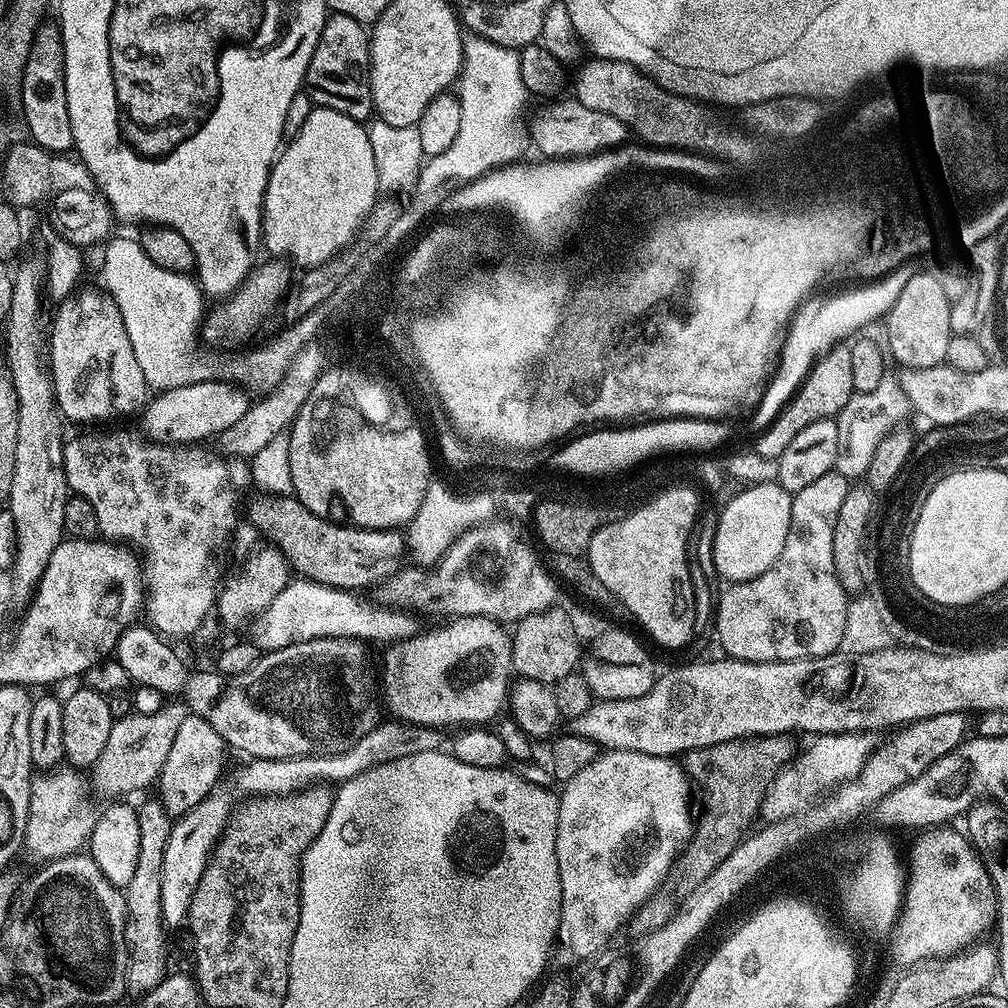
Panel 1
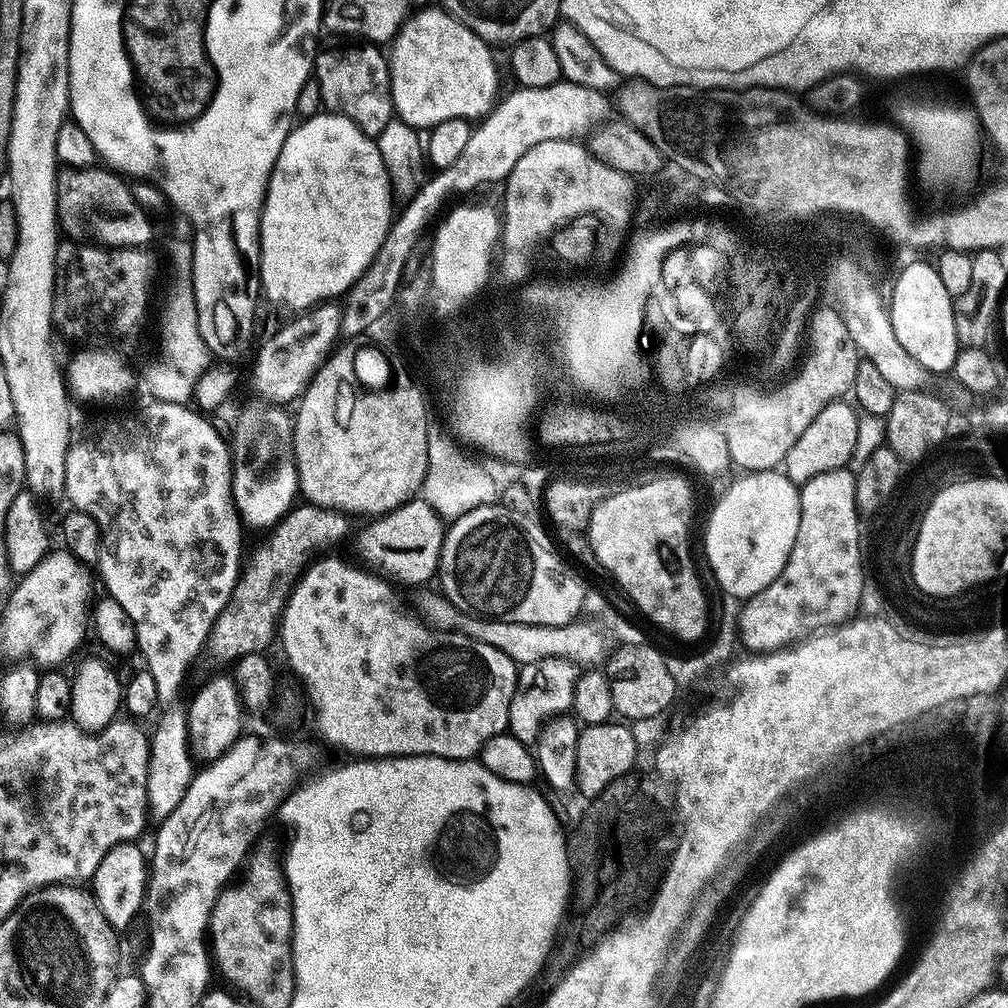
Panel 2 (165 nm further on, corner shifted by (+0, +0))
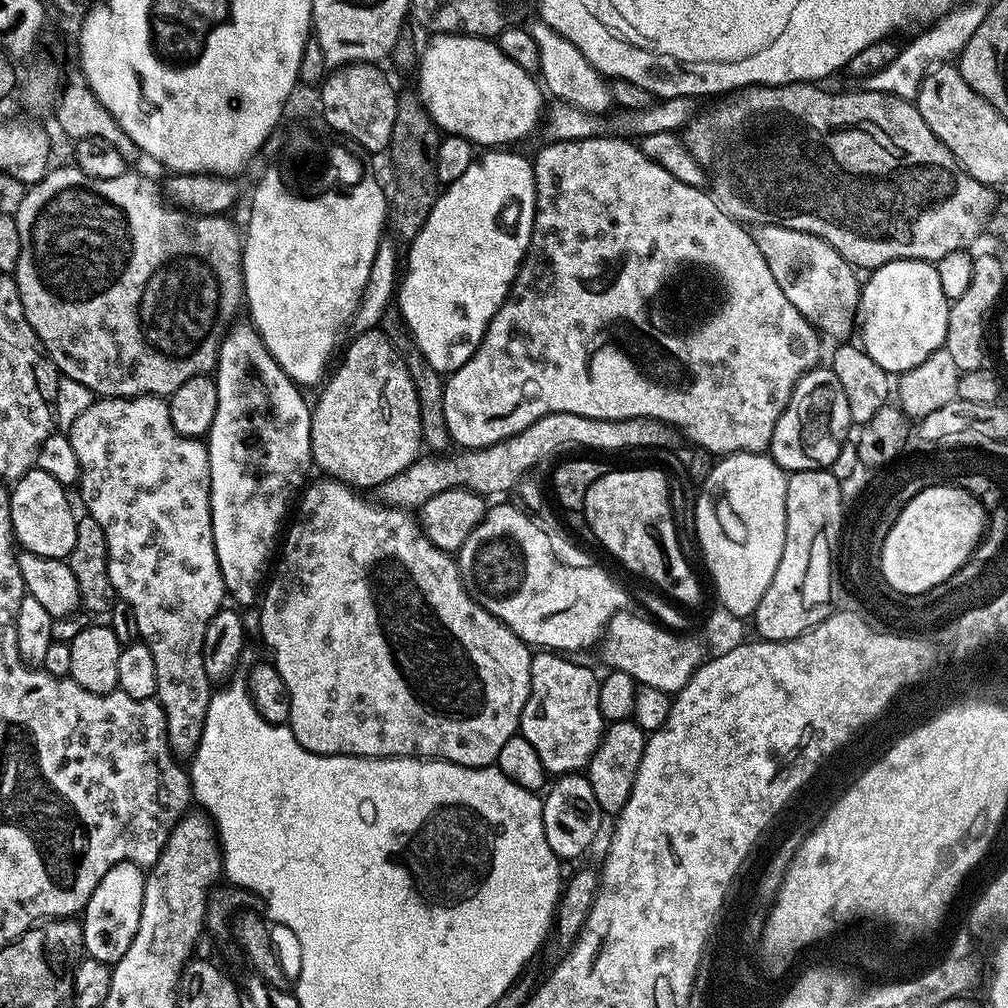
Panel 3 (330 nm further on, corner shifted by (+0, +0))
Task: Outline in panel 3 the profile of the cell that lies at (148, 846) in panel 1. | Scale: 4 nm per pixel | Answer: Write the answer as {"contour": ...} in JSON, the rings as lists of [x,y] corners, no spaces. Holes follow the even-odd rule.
{"contour":[[[105,396],[93,399],[92,404],[86,406],[85,412],[78,414],[74,426],[67,429],[66,435],[70,445],[74,448],[74,454],[77,455],[77,461],[80,464],[78,479],[80,500],[88,507],[85,508],[87,515],[92,516],[94,522],[98,522],[98,526],[102,526],[102,530],[106,534],[110,582],[114,586],[117,597],[133,608],[138,622],[138,630],[140,631],[139,639],[148,647],[150,654],[154,654],[154,670],[158,670],[155,699],[159,700],[166,718],[168,745],[172,747],[172,751],[177,757],[191,757],[202,738],[208,702],[212,699],[214,691],[204,665],[206,626],[210,622],[210,618],[214,618],[214,614],[220,611],[226,600],[224,579],[218,566],[218,554],[214,550],[212,503],[210,502],[210,482],[212,479],[210,478],[210,458],[208,457],[207,443],[203,439],[194,436],[183,436],[174,428],[170,422],[168,401],[162,396]]]}

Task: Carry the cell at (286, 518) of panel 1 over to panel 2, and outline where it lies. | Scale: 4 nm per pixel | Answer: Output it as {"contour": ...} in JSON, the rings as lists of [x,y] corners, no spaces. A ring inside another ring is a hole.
{"contour":[[[409,498],[400,507],[385,511],[373,520],[376,521],[366,525],[360,532],[360,550],[376,567],[373,569],[404,584],[424,584],[431,576],[433,579],[437,575],[446,524],[427,501]]]}

